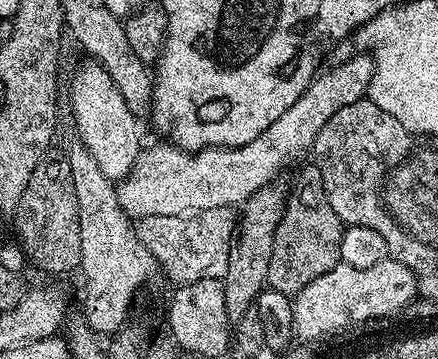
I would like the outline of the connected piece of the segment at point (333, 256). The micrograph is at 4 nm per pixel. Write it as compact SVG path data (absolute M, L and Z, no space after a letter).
M312 163L298 173L294 186L289 186L286 210L276 227L272 243L272 263L268 263L267 286L281 293L299 293L312 279L324 275L339 264L338 243L342 238L342 220L332 211L326 198L320 171Z

